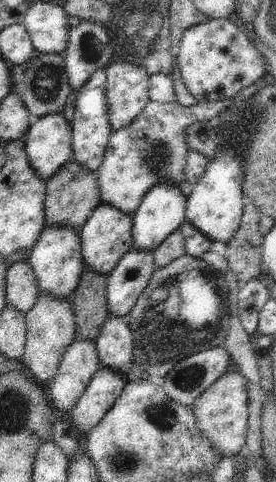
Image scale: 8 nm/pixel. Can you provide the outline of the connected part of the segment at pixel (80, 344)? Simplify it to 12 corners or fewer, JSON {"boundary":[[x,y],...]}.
{"boundary":[[94,340],[68,346],[51,387],[58,414],[77,406],[99,370]]}

